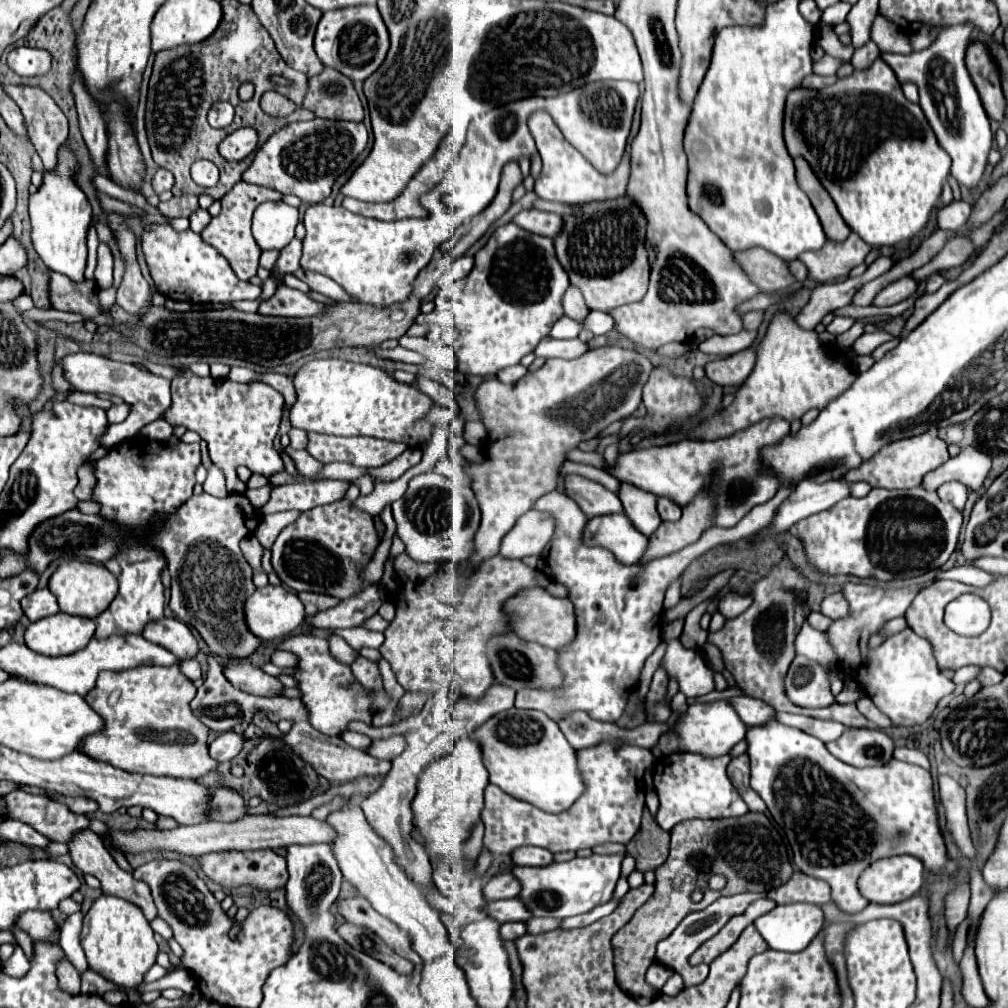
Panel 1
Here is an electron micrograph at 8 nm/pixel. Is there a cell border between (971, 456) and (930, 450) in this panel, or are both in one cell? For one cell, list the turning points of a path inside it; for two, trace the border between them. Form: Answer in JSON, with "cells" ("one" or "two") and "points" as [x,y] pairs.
{"cells":"two","points":[[922,484],[923,478],[929,472],[935,471],[938,467],[940,467],[940,465],[946,463],[946,461],[948,461],[950,457]]}

